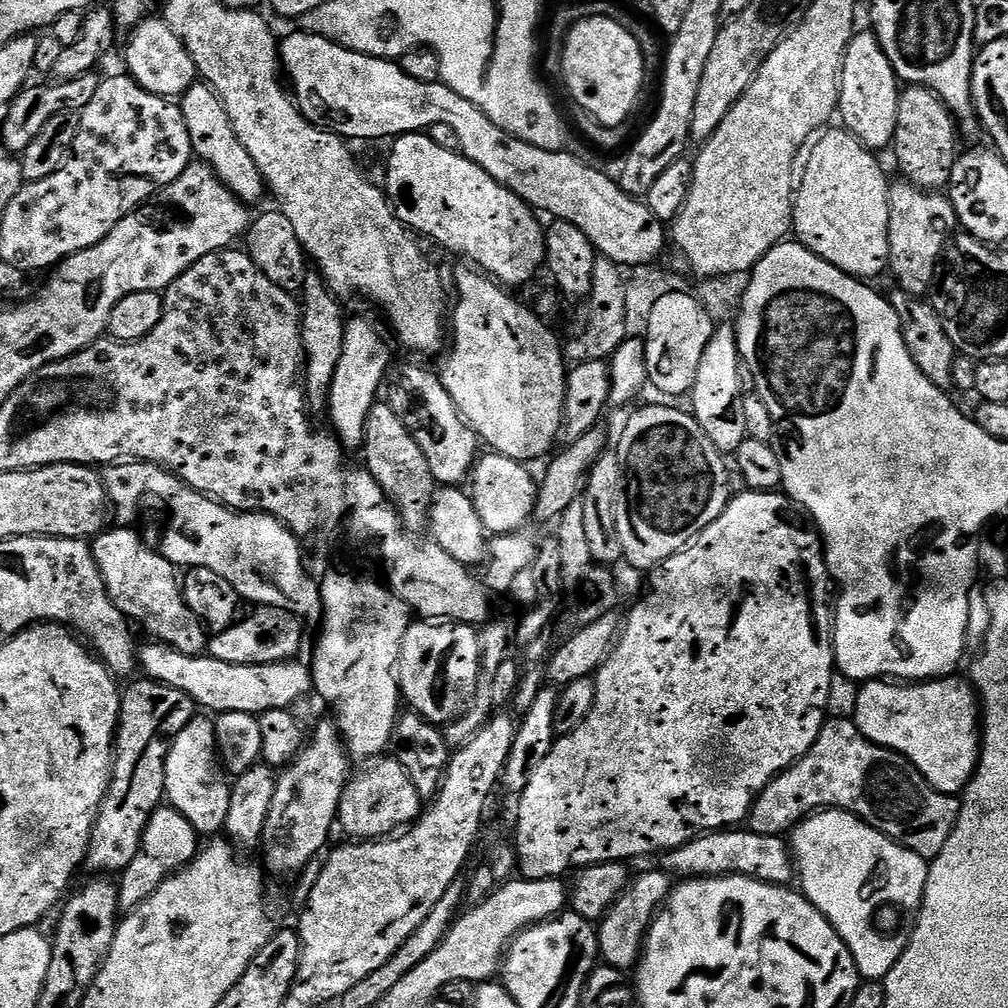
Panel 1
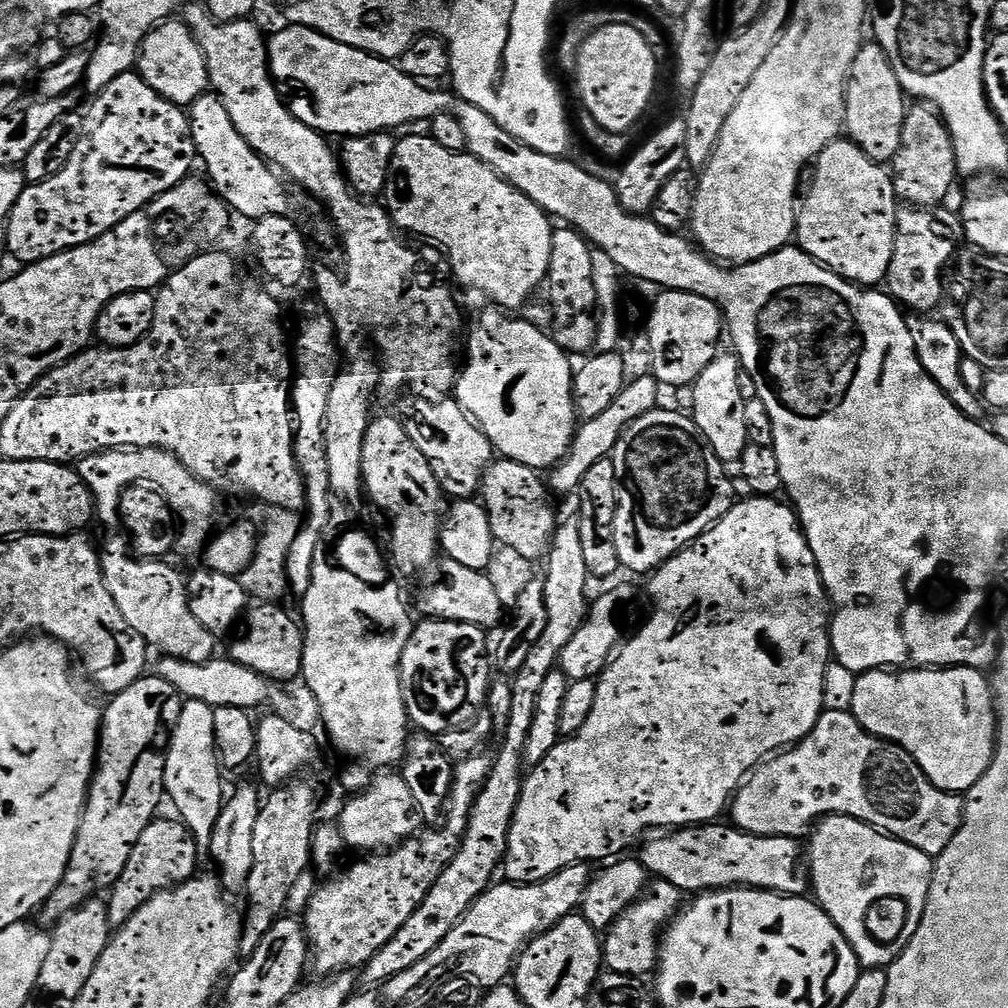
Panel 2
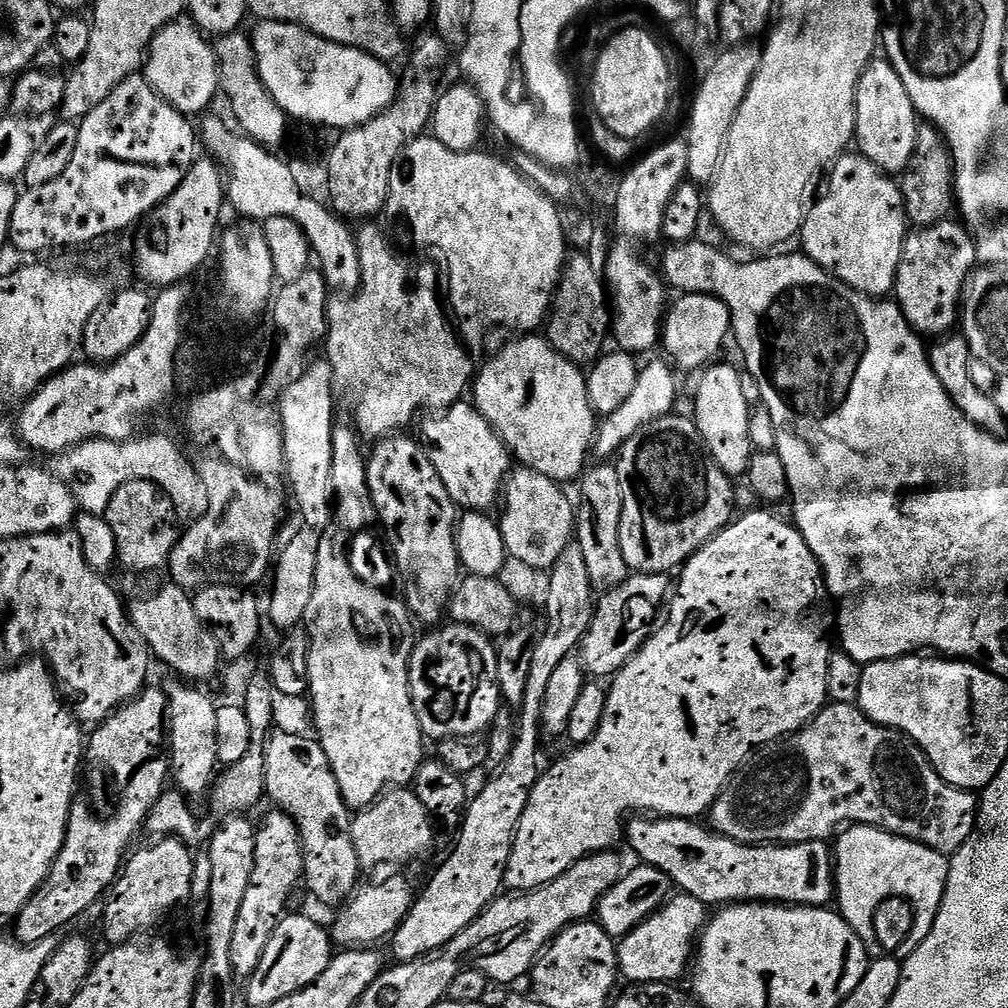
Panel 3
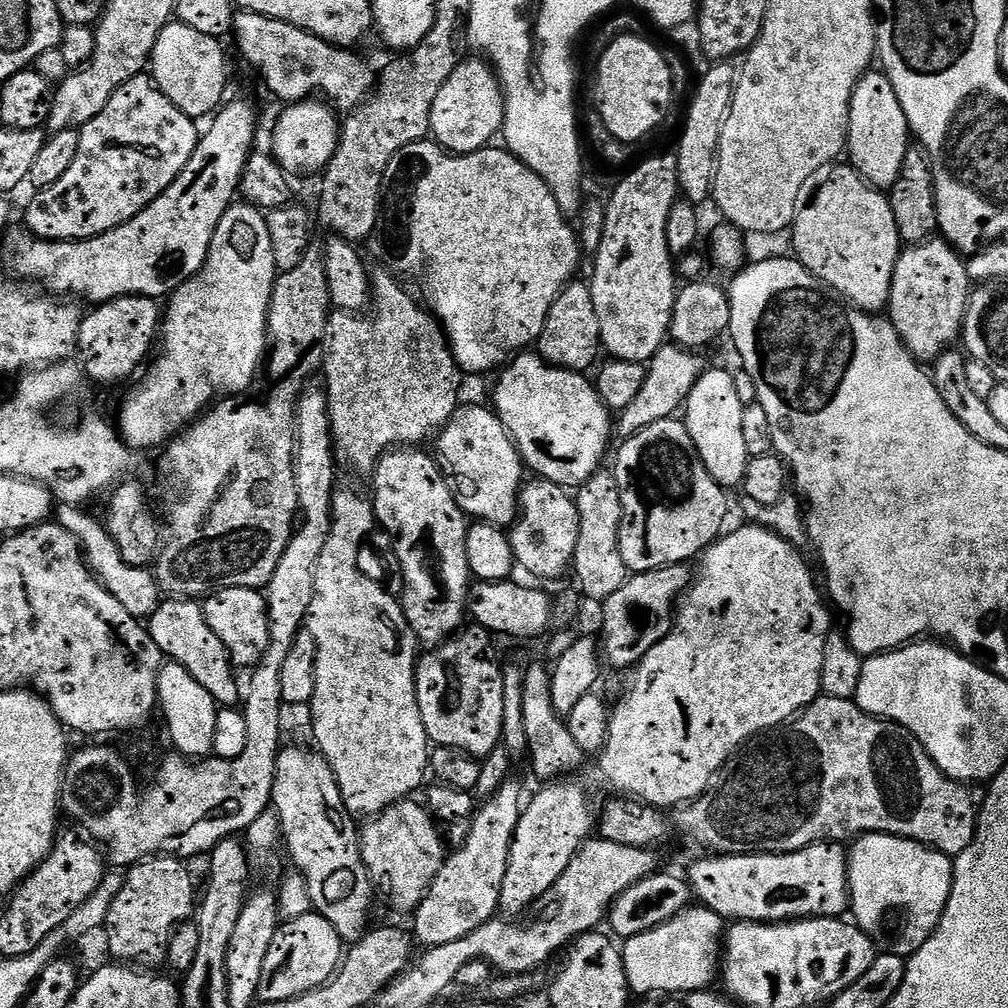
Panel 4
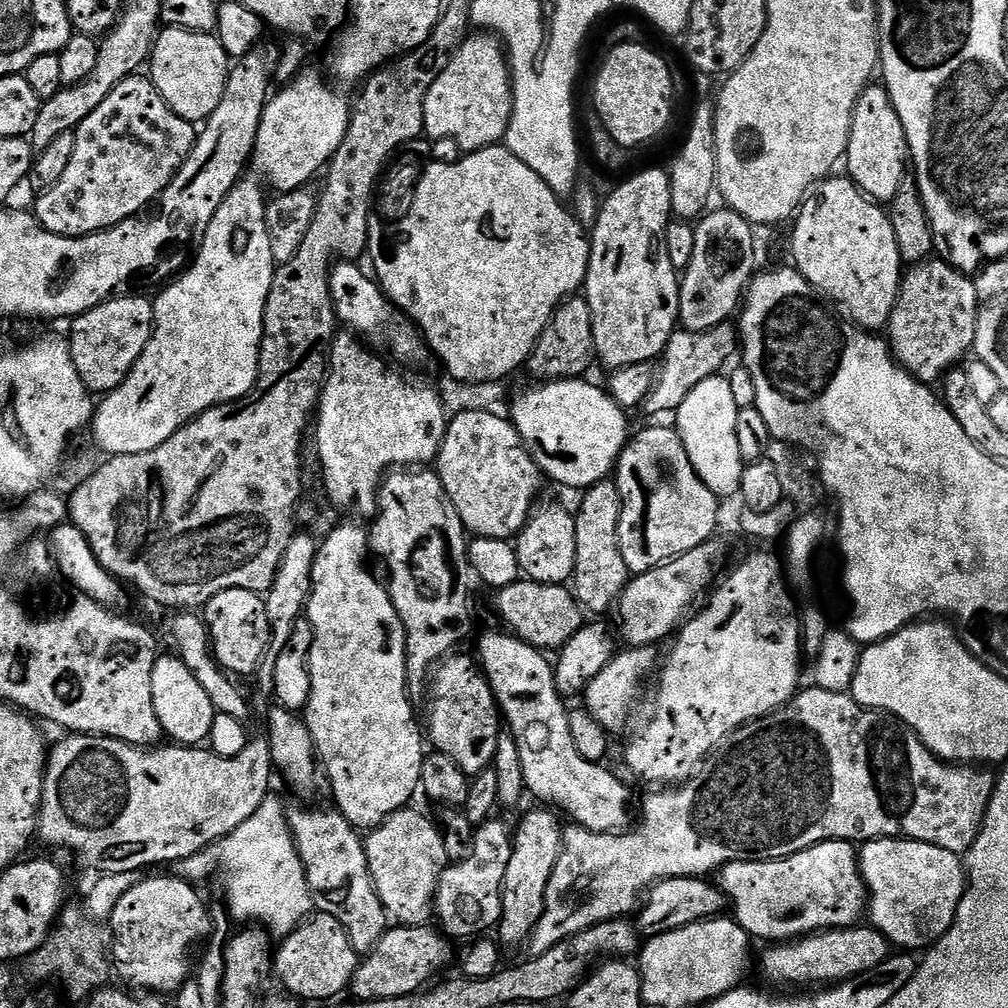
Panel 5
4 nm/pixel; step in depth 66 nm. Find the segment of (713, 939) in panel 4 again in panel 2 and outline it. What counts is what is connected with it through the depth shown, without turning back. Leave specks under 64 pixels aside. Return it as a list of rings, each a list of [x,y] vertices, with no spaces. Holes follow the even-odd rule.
[[[657,879],[644,895],[631,904],[612,923],[611,928],[607,929],[602,940],[607,971],[625,978],[644,976],[647,972],[648,975],[655,973],[660,958],[662,929],[676,919],[685,900],[685,893],[681,892],[678,886],[668,880]]]

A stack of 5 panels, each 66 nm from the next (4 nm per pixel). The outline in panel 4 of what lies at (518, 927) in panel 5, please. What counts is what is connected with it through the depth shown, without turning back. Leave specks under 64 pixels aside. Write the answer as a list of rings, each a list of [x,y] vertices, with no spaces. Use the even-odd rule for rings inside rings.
[[[557,778],[545,783],[544,789],[529,804],[527,801],[521,811],[508,855],[506,878],[502,878],[499,911],[508,915],[505,917],[519,917],[534,901],[542,898],[542,894],[558,882],[562,870],[570,866],[581,844],[593,835],[594,808],[592,812],[583,786],[572,779],[576,778]]]

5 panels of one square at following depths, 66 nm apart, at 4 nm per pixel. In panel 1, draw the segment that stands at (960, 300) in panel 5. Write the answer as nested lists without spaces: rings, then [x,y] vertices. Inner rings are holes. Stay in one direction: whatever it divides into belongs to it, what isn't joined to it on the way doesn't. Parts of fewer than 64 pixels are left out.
[[[907,182],[899,183],[893,183],[888,194],[890,206],[888,268],[893,278],[900,283],[897,284],[899,291],[923,297],[933,291],[934,281],[938,276],[938,265],[950,240],[948,231],[952,227],[955,229],[958,224],[956,211],[947,195],[914,188]]]

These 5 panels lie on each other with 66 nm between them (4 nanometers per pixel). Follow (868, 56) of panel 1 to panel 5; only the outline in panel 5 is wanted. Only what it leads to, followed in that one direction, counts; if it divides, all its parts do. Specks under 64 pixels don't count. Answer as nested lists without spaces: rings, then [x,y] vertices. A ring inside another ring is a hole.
[[[869,86],[860,95],[856,113],[852,116],[847,164],[850,179],[864,191],[864,195],[877,202],[891,202],[906,179],[910,168],[906,130],[902,130],[902,118],[898,118],[898,110],[894,110],[888,97],[888,89],[883,86]]]

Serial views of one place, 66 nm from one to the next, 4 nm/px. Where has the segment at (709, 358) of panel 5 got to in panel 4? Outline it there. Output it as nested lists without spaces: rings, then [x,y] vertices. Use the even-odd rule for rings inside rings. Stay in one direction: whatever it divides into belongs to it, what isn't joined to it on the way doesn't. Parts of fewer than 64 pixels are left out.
[[[668,342],[656,351],[652,359],[649,360],[648,374],[643,380],[642,389],[638,392],[630,406],[621,409],[621,418],[617,419],[616,432],[622,438],[633,436],[646,426],[652,425],[656,421],[673,417],[687,401],[690,390],[697,382],[697,378],[704,371],[704,366],[700,364],[699,355],[693,354],[689,349]]]

